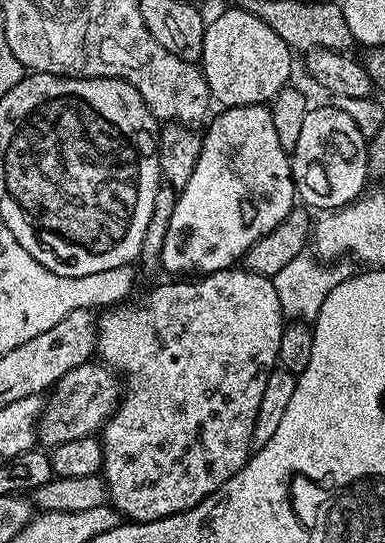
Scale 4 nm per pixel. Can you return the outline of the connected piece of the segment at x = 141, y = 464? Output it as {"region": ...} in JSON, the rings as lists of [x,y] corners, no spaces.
{"region":[[[229,269],[226,271],[216,271],[212,275],[196,277],[191,281],[168,282],[172,283],[164,283],[161,287],[154,288],[153,291],[141,301],[141,303],[132,303],[129,307],[124,307],[125,305],[109,306],[107,310],[105,310],[108,312],[106,312],[105,315],[101,314],[98,319],[96,351],[98,352],[99,358],[103,360],[103,362],[107,364],[113,372],[119,373],[126,380],[126,390],[123,392],[116,411],[112,414],[112,418],[104,424],[102,432],[102,442],[104,448],[104,465],[102,474],[104,476],[104,484],[108,486],[108,498],[111,506],[114,507],[125,520],[133,523],[149,523],[150,521],[158,521],[162,517],[170,517],[171,515],[182,513],[183,511],[189,511],[191,507],[196,507],[206,497],[213,495],[222,484],[226,481],[230,481],[230,477],[234,477],[234,473],[238,473],[248,464],[249,458],[254,451],[252,438],[254,437],[254,421],[258,421],[258,405],[262,405],[262,393],[266,389],[266,381],[270,377],[270,373],[277,370],[278,360],[280,357],[280,346],[282,345],[282,333],[284,332],[286,326],[286,316],[284,314],[284,310],[282,309],[282,305],[278,301],[278,289],[274,289],[274,285],[272,284],[269,276],[259,275],[258,273],[254,273],[253,271],[247,269]]]}

